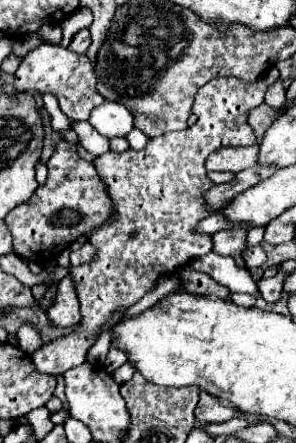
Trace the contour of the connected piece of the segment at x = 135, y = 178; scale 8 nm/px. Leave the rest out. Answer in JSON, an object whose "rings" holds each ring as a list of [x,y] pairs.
{"rings":[[[273,67],[269,75],[257,79],[255,83],[243,83],[241,79],[235,77],[219,77],[203,85],[195,97],[193,113],[199,117],[197,123],[189,129],[175,131],[175,133],[165,133],[159,137],[153,137],[147,141],[147,145],[141,151],[129,149],[123,155],[112,155],[112,152],[97,157],[95,165],[99,177],[107,183],[109,187],[109,197],[113,199],[117,207],[117,221],[111,225],[103,225],[91,235],[91,245],[97,247],[97,257],[89,265],[79,265],[71,267],[71,277],[77,285],[77,295],[81,303],[81,327],[75,335],[57,339],[33,353],[33,363],[37,371],[41,373],[51,373],[51,375],[63,375],[71,367],[77,367],[85,363],[87,351],[93,345],[97,337],[97,329],[111,317],[113,311],[121,307],[131,307],[135,305],[151,287],[157,283],[157,277],[167,275],[177,271],[181,265],[187,265],[191,259],[199,255],[207,255],[213,249],[213,241],[209,235],[191,235],[193,227],[211,211],[207,211],[203,191],[211,187],[211,181],[207,179],[205,171],[205,159],[209,153],[229,147],[229,145],[253,145],[255,143],[255,133],[247,123],[247,111],[251,107],[257,107],[263,103],[263,95],[269,89],[273,81],[279,79],[279,71]]]}

